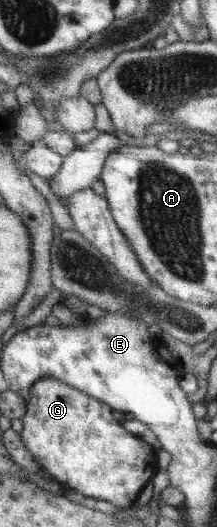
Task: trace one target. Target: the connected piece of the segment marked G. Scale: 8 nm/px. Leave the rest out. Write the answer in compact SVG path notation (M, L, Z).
M41 378L32 384L25 403L26 411L21 417L23 428L19 435L41 469L48 471L63 488L72 489L84 497L108 501L118 510L134 505L142 487L158 470L156 451L142 438L126 431L121 422L112 417L108 405L53 378Z

